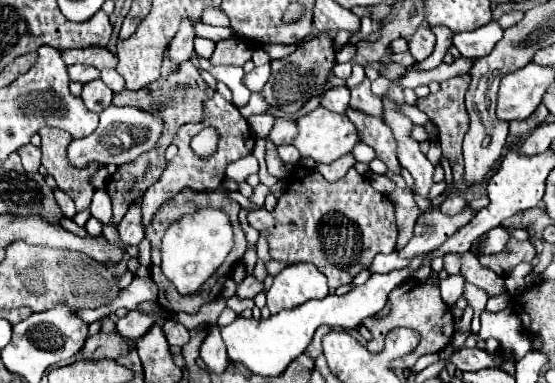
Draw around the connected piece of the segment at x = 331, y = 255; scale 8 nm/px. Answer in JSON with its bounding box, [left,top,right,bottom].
[248,167,398,291]

